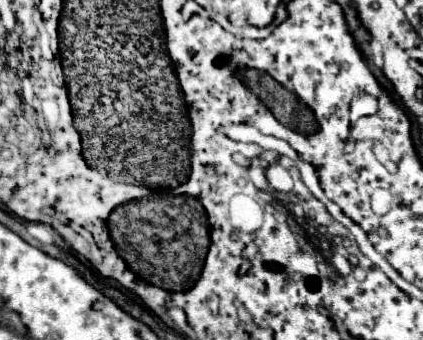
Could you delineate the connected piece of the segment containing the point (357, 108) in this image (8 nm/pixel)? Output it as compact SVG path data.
M355 95L350 104L350 120L356 122L363 116L373 115L377 112L378 99L371 95Z

